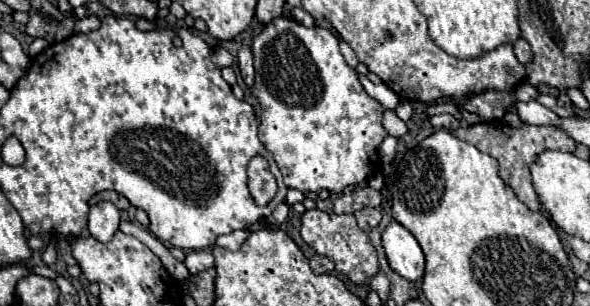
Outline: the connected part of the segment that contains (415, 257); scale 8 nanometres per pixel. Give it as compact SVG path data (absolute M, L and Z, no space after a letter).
M393 220L383 230L381 242L383 242L383 248L385 248L391 268L399 276L403 276L411 282L423 278L425 256L421 252L421 246L417 244L415 236L407 228L403 228L399 222Z

